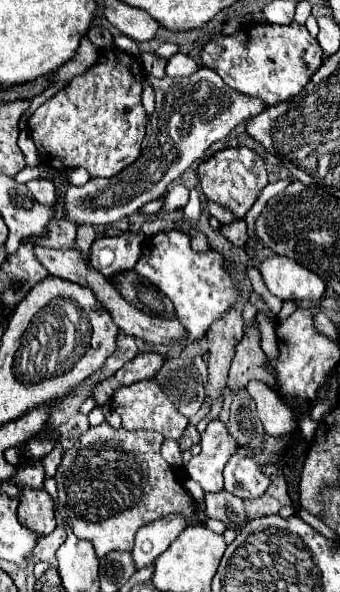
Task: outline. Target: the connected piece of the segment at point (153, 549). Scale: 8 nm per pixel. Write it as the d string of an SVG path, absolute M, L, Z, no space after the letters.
M161 518L157 522L151 522L147 526L141 526L135 536L135 548L131 552L135 560L135 568L147 568L155 562L159 554L177 538L177 534L185 528L185 522L181 518Z

